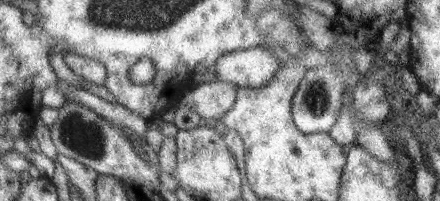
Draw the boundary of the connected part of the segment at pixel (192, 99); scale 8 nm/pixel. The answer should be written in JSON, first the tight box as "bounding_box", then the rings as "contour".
{"bounding_box":[179,79,239,121],"contour":[[[219,79],[199,83],[184,94],[179,105],[193,108],[203,121],[219,120],[235,105],[239,90],[235,84]]]}

